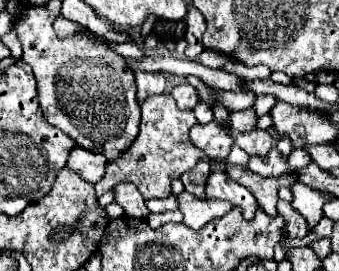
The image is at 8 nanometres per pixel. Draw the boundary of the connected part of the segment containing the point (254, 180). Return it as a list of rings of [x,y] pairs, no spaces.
[[[226,162],[226,174],[228,174],[232,180],[240,182],[244,188],[248,188],[248,190],[256,196],[260,208],[262,208],[266,214],[272,214],[272,216],[276,216],[278,188],[280,188],[280,186],[290,186],[290,184],[296,180],[296,176],[262,178],[262,176],[246,170],[244,166],[240,166],[240,164],[230,164],[230,162]]]

